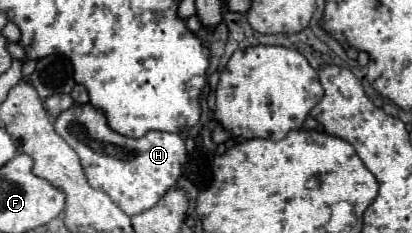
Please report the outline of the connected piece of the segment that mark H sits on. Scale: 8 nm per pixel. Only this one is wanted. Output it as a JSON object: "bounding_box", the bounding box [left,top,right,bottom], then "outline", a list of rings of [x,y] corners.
{"bounding_box":[55,104,189,216],"outline":[[[73,104],[55,120],[55,132],[77,152],[89,184],[111,196],[129,216],[153,208],[165,192],[177,184],[181,168],[189,160],[185,140],[171,132],[147,132],[141,138],[127,138],[109,128],[103,110],[87,104]]]}

